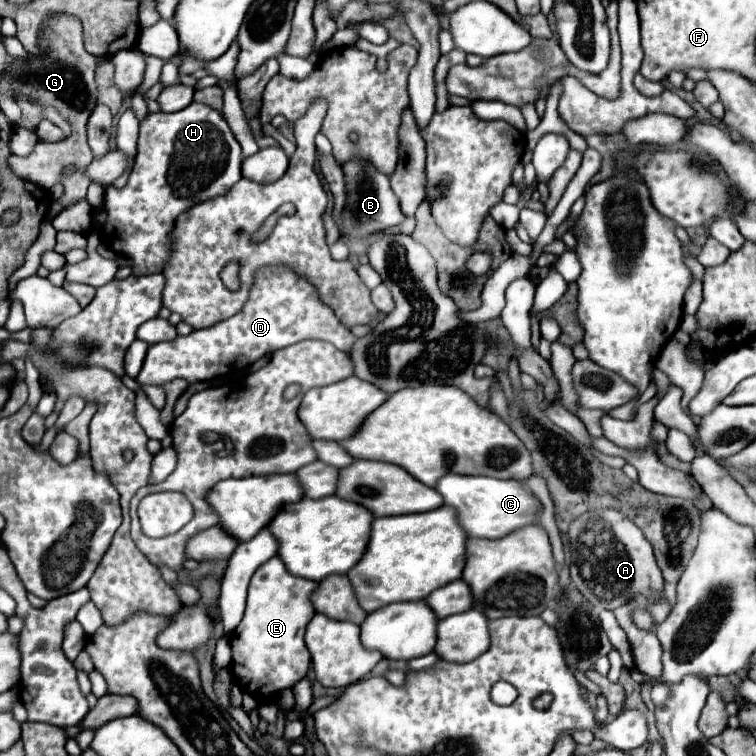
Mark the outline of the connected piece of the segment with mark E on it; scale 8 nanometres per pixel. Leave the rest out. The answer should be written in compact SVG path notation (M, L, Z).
M278 556L254 572L248 586L244 618L228 636L232 648L232 662L228 670L242 690L252 692L248 686L258 686L256 698L264 696L264 700L272 700L280 690L292 688L306 676L310 654L304 644L304 634L306 624L314 616L310 594L316 586L316 582L290 574Z

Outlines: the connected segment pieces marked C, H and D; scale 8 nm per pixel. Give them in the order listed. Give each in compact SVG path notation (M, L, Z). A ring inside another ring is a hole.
M444 476L442 480L438 480L436 490L444 498L444 504L456 510L458 524L470 538L506 536L512 530L532 524L538 510L542 508L540 500L520 480L498 480L484 476Z
M192 102L190 106L174 114L162 114L162 112L148 114L146 120L140 122L138 154L134 158L134 168L128 178L128 184L124 188L108 186L104 192L106 220L100 230L104 244L116 252L122 252L122 256L130 258L134 262L132 272L136 276L162 272L172 254L172 232L178 216L182 212L188 212L190 208L194 208L194 204L202 200L210 200L214 196L222 196L224 192L228 192L242 178L240 164L242 164L240 144L236 142L222 114L210 108L208 104Z
M286 264L262 266L254 274L254 284L250 296L242 310L232 318L218 322L204 330L194 330L188 336L178 336L170 342L158 342L148 348L142 372L138 374L138 384L160 386L174 378L186 378L190 384L200 380L210 380L218 376L218 364L248 366L284 346L296 344L306 338L318 338L332 342L336 348L350 356L354 340L358 340L340 320L334 316L332 308L320 302L318 290L298 272L290 270Z

